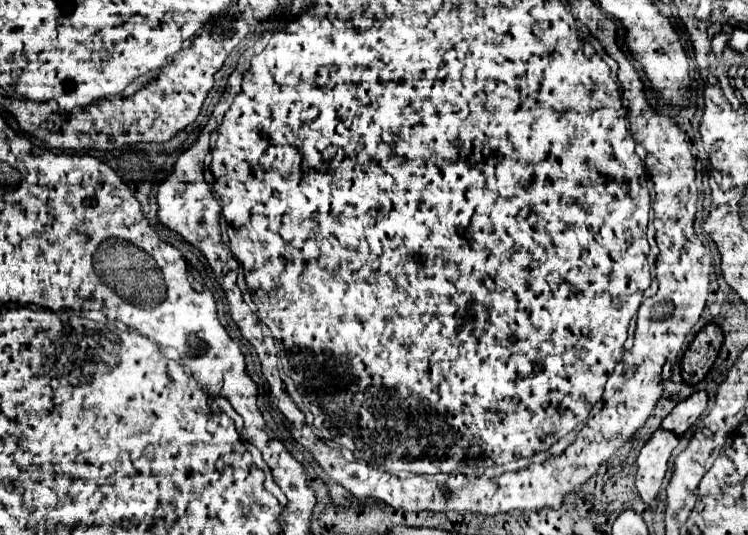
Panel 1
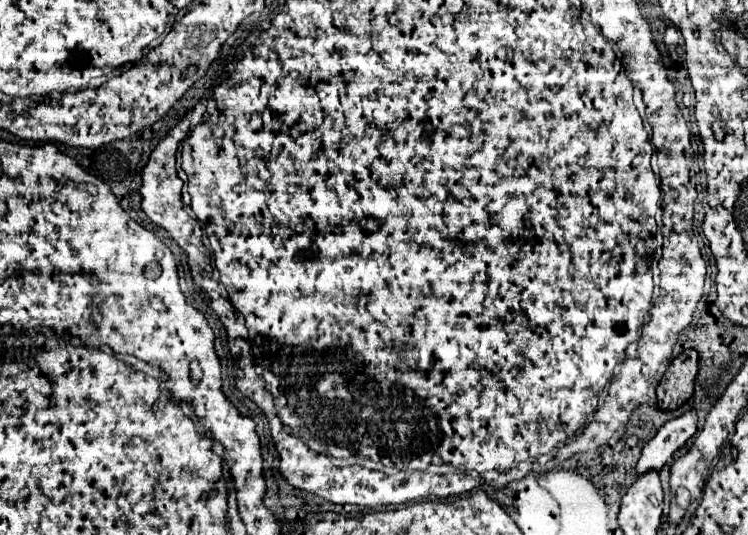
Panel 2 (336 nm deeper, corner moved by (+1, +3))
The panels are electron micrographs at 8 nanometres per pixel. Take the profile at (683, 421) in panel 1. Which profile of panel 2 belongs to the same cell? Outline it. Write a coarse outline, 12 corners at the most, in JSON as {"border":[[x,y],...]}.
{"border":[[695,412],[669,420],[643,446],[637,476],[659,472],[697,432]]}

